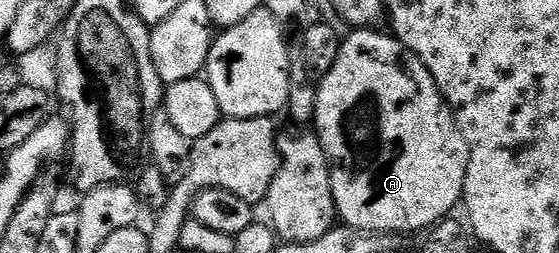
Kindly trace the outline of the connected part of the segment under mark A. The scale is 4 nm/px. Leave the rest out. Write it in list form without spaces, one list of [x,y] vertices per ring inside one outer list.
[[[377,28],[354,29],[351,37],[343,40],[340,51],[336,55],[336,63],[327,73],[321,74],[317,82],[317,95],[313,128],[316,136],[322,145],[322,150],[326,153],[326,158],[330,164],[330,178],[332,179],[332,199],[337,216],[343,226],[357,229],[360,233],[373,233],[375,235],[395,235],[394,233],[414,233],[417,229],[421,231],[429,230],[438,224],[439,221],[449,218],[454,208],[459,208],[464,191],[464,179],[468,175],[468,163],[470,162],[470,148],[460,131],[460,127],[454,118],[454,110],[450,108],[448,102],[442,98],[442,93],[438,90],[437,83],[432,79],[428,67],[416,54],[406,45],[403,45],[397,37],[389,32],[378,33]]]

